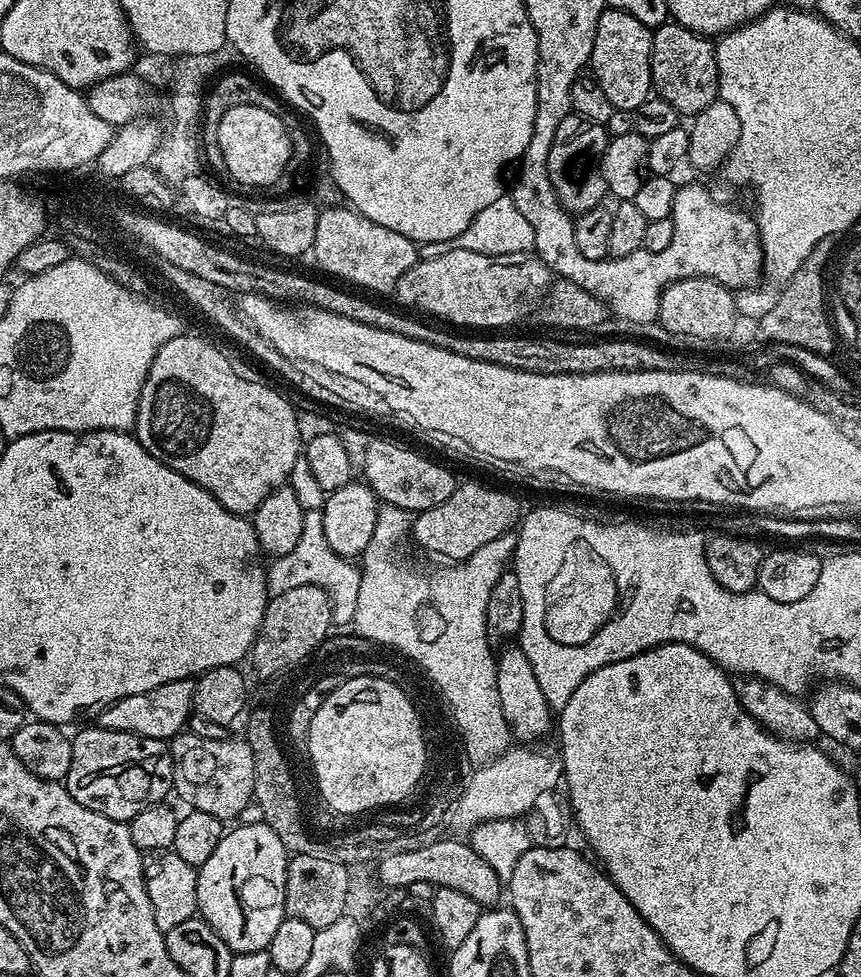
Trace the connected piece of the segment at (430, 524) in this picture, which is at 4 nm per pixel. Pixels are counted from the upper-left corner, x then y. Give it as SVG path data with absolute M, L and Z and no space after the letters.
M457 483L454 494L430 510L413 519L411 539L416 539L428 552L445 556L448 562L466 562L486 542L494 542L502 534L513 531L522 516L522 507L508 492L500 488L487 488L484 484Z

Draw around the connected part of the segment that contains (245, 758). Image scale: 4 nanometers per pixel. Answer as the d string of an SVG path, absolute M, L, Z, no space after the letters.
M181 734L172 737L170 741L172 749L172 786L175 795L180 795L188 803L189 809L206 814L214 814L214 818L225 822L232 822L235 816L240 816L253 803L254 796L254 761L253 751L244 738L198 738L191 734Z

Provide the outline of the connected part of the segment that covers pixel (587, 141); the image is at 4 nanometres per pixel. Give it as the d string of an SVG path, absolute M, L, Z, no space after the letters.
M575 114L562 118L558 134L548 155L548 177L560 199L560 206L569 214L579 214L601 207L608 187L602 178L600 156L610 139L610 133L602 124L595 124Z

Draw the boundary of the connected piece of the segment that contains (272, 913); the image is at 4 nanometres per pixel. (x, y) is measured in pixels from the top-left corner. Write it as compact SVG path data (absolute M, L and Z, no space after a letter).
M257 822L257 824L244 824L241 828L229 827L225 831L223 838L218 842L218 846L214 846L214 854L210 854L210 858L206 858L206 862L200 865L196 877L198 878L198 916L199 919L205 920L206 923L214 930L214 934L218 934L218 938L222 938L222 942L226 942L226 946L233 953L253 952L254 950L262 950L268 947L270 938L274 938L274 934L278 931L278 926L282 926L285 918L284 911L284 887L286 886L286 870L290 853L286 846L274 830L268 824Z

